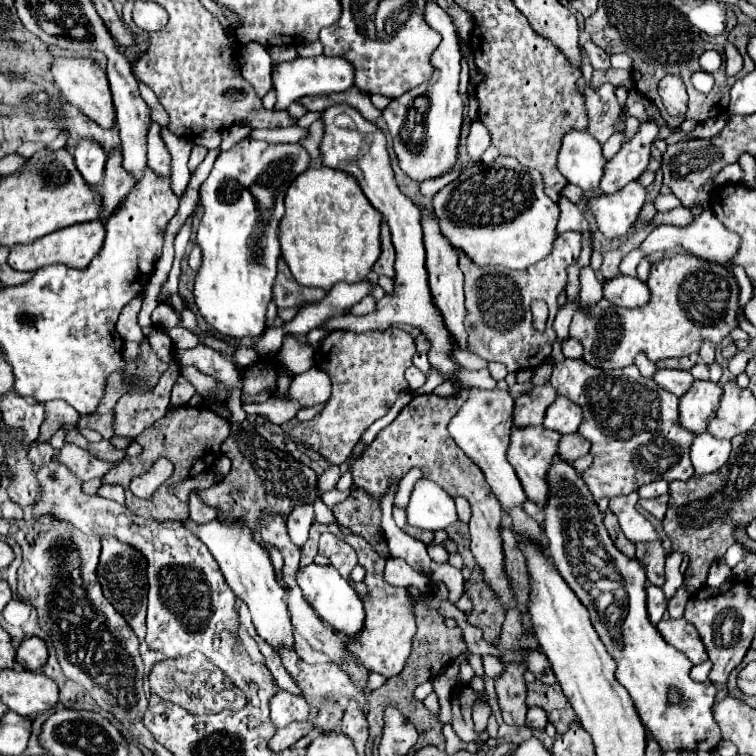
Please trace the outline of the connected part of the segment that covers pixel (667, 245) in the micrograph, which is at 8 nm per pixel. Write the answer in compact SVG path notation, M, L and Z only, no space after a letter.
M706 208L706 210L702 210L702 212L694 218L694 222L692 222L690 226L686 226L686 228L656 226L656 228L650 232L650 236L644 240L644 244L642 244L638 250L632 250L632 252L622 260L620 270L622 270L624 274L632 274L632 272L636 270L638 262L644 258L644 254L662 250L662 252L666 252L668 256L672 256L672 254L680 252L680 248L684 248L684 252L690 252L690 254L700 256L700 258L704 258L704 260L714 260L714 262L724 264L724 262L732 260L732 256L734 256L736 250L738 250L738 244L740 244L740 238L738 238L734 232L730 232L730 230L714 216L714 212L712 212L710 208Z

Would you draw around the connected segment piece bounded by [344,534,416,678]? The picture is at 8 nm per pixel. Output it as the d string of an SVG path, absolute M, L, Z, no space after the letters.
M356 534L346 536L346 542L356 550L358 564L364 566L366 570L366 576L362 582L368 588L368 596L360 598L364 602L364 612L366 612L362 634L356 640L344 640L344 644L348 644L348 648L352 648L356 656L360 656L360 664L364 664L368 672L378 672L386 678L392 678L402 672L404 662L410 656L412 638L416 634L416 622L414 622L414 612L412 612L408 592L404 588L392 588L384 582L382 578L384 562L380 562L380 554L362 536L356 536Z

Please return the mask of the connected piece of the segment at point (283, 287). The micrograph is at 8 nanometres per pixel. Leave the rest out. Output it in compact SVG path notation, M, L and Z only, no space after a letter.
M284 258L278 260L278 278L274 282L274 302L278 308L290 308L300 302L312 302L318 298L324 298L326 292L320 292L320 288L304 288L296 284L294 276L290 274L290 268L286 266Z

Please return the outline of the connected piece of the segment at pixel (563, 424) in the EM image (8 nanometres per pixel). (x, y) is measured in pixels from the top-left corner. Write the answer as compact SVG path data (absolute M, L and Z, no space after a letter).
M558 396L546 410L546 418L542 426L558 434L572 434L576 432L580 422L582 422L582 408L570 402L568 398Z

